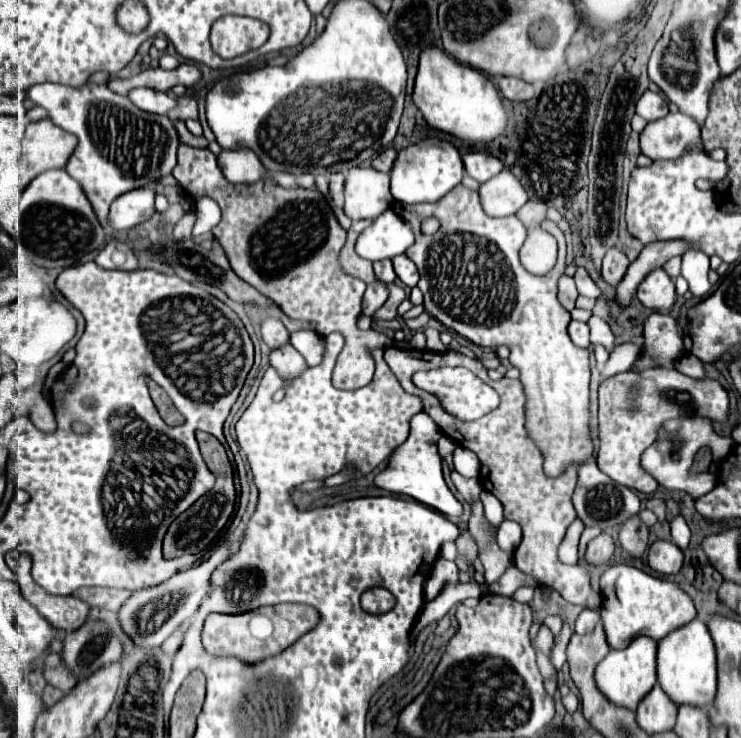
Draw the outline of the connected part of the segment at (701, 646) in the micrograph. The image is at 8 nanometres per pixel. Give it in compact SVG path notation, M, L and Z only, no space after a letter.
M701 619L675 629L659 641L657 647L657 681L661 689L677 703L711 705L717 695L717 653L713 637Z

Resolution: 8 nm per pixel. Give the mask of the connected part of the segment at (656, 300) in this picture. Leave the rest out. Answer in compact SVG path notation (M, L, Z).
M657 267L641 281L637 287L637 297L649 309L669 309L677 299L675 283L661 267Z

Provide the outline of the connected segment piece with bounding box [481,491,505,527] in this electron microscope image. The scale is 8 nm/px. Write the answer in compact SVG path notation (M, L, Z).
M487 491L481 493L481 501L483 501L483 507L485 507L485 517L487 517L487 521L491 521L491 525L499 527L501 521L505 519L505 517L503 517L503 505L501 505L493 495L489 495Z

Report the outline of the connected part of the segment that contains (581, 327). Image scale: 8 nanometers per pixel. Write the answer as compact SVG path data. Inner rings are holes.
M571 321L569 323L569 337L579 347L589 347L589 325L583 321Z

